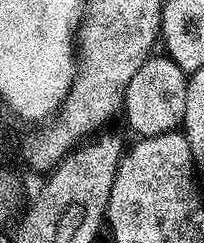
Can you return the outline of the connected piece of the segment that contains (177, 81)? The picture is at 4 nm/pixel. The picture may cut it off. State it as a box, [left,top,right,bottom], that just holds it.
[123,54,188,137]

